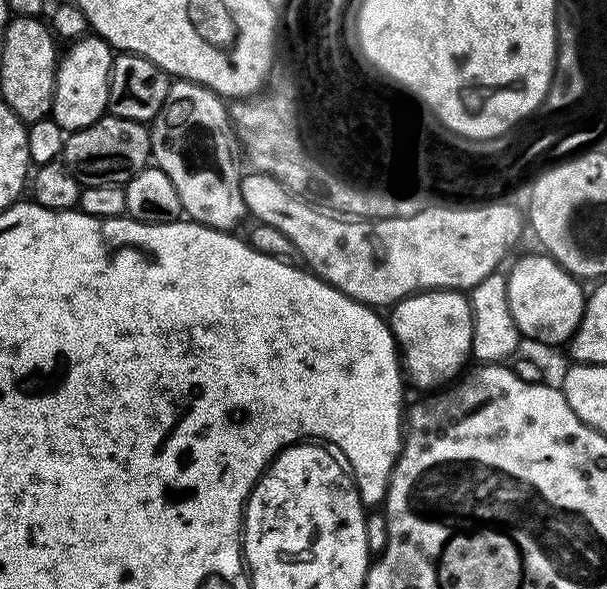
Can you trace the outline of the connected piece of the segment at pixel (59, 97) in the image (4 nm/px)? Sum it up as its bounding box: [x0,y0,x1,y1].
[51,34,114,133]

